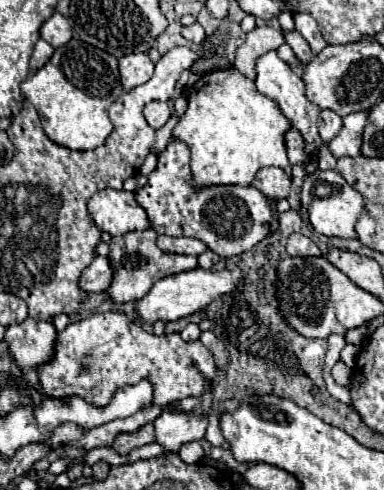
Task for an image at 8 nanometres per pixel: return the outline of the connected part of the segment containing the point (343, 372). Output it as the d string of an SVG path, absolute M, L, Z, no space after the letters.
M343 361L335 363L335 367L331 369L331 375L337 385L349 385L349 381L351 381L351 369Z

